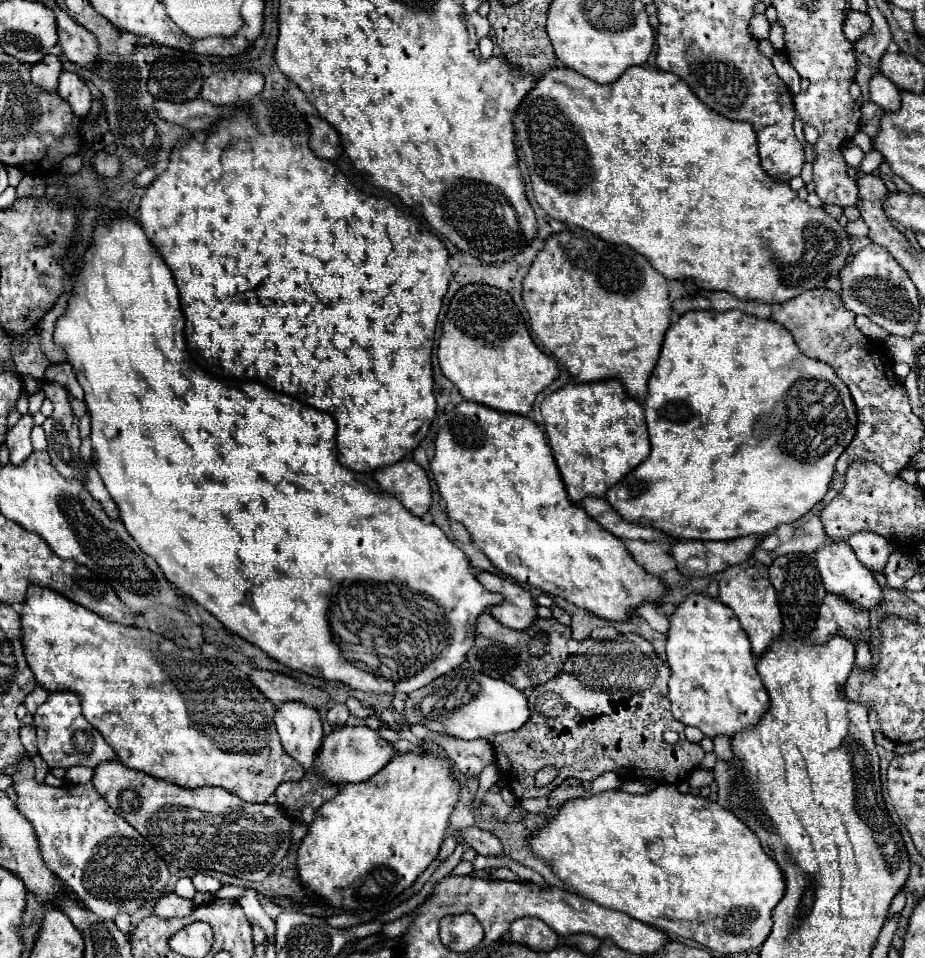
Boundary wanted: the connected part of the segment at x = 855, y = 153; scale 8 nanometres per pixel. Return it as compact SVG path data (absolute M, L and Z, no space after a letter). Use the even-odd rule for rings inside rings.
M848 143L848 145L844 147L844 155L846 155L846 163L848 163L848 165L860 165L860 161L862 161L862 157L864 157L862 149L860 149L858 145L854 145L854 143Z

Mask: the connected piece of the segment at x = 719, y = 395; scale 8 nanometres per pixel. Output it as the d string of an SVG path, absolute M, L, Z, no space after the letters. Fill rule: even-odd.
M732 309L726 313L688 311L678 319L678 323L668 327L664 345L660 351L660 359L648 381L648 397L646 397L644 409L646 409L646 423L650 425L650 443L652 443L650 457L642 461L636 469L632 469L620 483L608 489L606 499L614 505L616 511L620 511L620 515L626 521L652 525L664 533L670 533L672 537L700 539L700 541L724 541L724 539L736 539L744 535L764 535L768 531L774 531L778 525L794 523L800 517L804 517L818 501L824 499L828 485L832 481L832 475L834 475L834 465L838 457L842 455L842 451L854 439L856 423L858 423L852 395L846 383L836 375L836 371L830 365L818 359L806 357L798 349L798 345L794 343L786 327L778 325L772 319L758 319L748 313L742 315L742 311L738 309ZM758 415L762 417L760 423L766 419L766 423L762 425L762 431L758 431Z

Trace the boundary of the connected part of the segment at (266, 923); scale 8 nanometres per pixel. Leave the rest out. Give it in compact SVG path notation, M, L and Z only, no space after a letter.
M244 889L244 893L238 897L240 907L244 909L248 921L252 925L264 927L266 935L274 935L274 921L264 913L260 901L258 901L258 891L256 889Z

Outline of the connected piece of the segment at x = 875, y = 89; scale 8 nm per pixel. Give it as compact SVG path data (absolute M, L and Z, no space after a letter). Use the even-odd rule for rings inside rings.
M878 75L870 81L870 99L886 113L900 109L900 89L884 75Z

